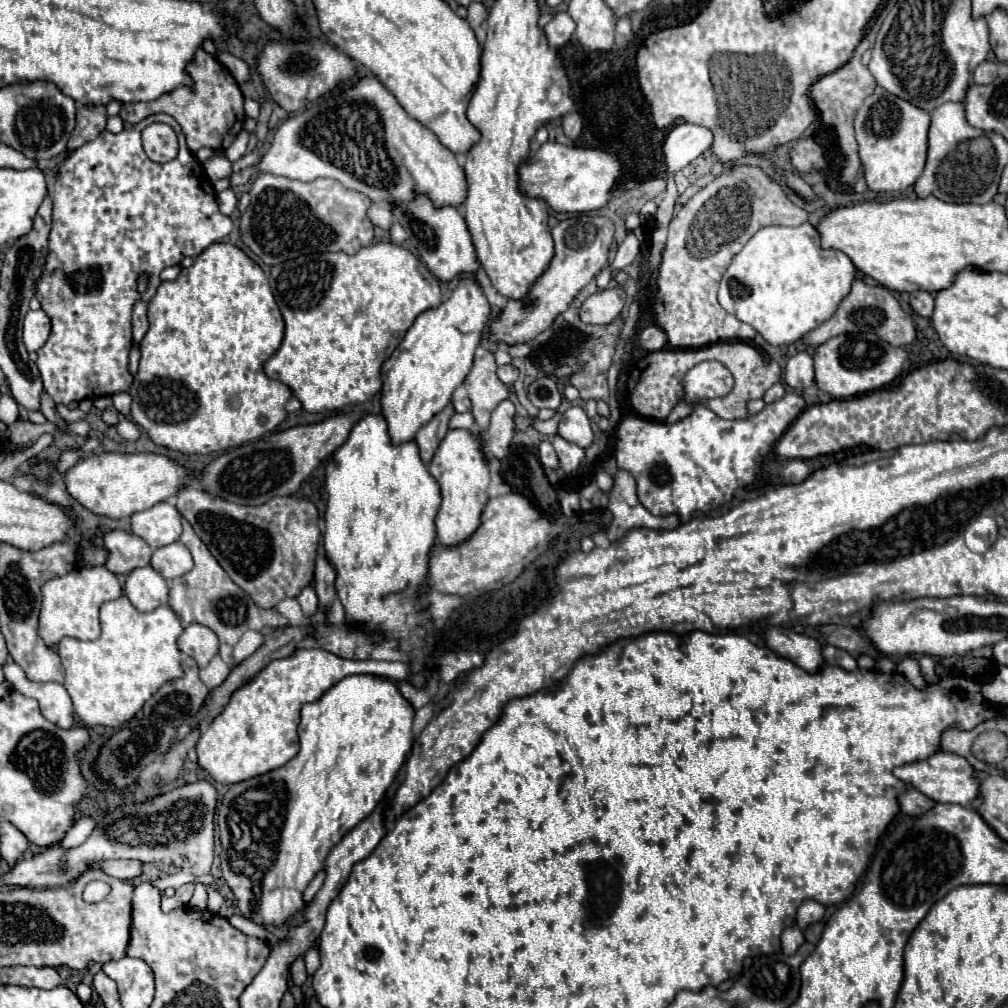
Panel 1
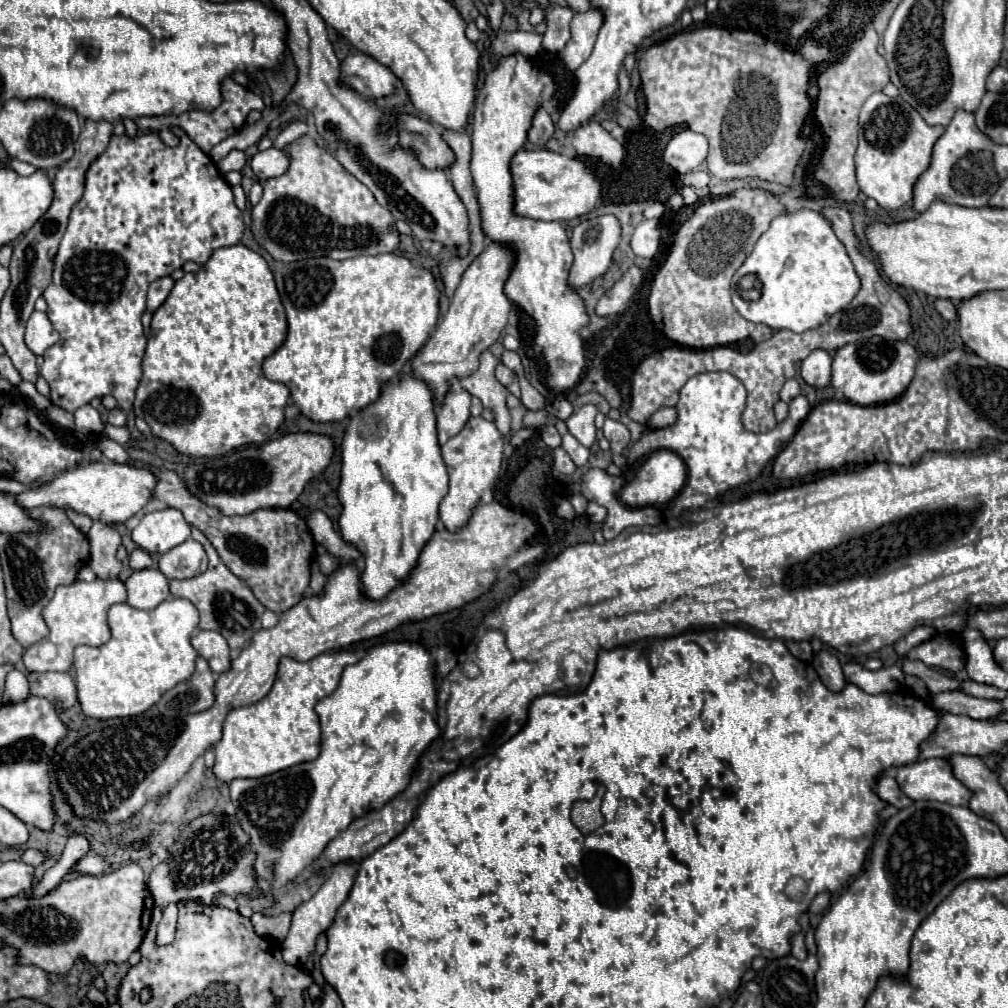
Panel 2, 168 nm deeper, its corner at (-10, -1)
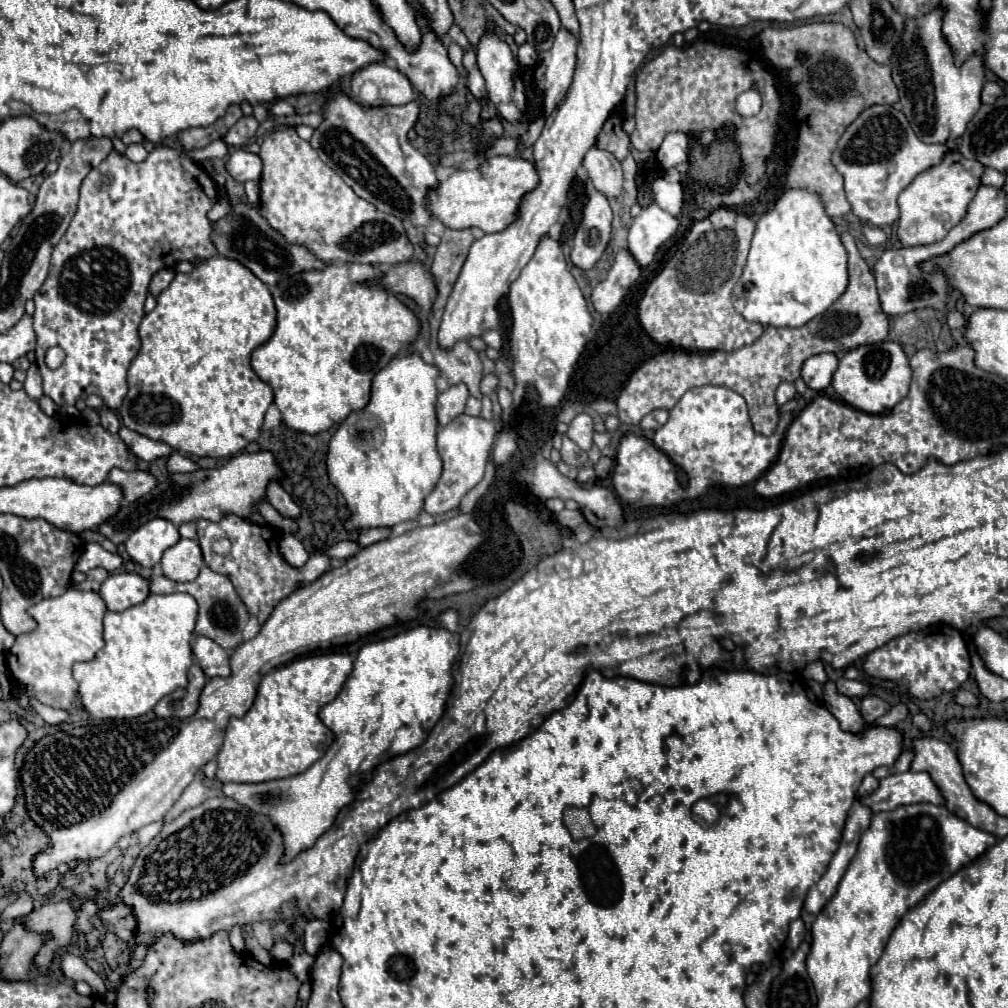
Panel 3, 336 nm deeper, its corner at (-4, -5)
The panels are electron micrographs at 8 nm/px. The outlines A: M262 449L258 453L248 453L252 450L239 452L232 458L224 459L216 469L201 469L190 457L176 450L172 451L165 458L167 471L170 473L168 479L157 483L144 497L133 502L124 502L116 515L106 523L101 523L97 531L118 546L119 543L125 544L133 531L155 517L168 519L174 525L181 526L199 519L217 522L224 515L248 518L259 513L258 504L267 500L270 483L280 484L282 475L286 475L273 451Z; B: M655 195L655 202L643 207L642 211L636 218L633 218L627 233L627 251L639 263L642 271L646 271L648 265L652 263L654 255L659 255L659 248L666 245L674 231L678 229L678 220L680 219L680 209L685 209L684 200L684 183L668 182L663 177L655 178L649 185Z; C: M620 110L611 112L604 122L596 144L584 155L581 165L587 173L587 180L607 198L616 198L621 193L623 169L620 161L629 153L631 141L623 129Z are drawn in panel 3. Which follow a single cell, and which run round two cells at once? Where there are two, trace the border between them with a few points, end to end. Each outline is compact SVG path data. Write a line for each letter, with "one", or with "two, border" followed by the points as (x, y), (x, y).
A: two, border (198, 468), (184, 471), (170, 474)
B: two, border (654, 202), (664, 210), (679, 217)
C: two, border (595, 145), (609, 150), (620, 160)

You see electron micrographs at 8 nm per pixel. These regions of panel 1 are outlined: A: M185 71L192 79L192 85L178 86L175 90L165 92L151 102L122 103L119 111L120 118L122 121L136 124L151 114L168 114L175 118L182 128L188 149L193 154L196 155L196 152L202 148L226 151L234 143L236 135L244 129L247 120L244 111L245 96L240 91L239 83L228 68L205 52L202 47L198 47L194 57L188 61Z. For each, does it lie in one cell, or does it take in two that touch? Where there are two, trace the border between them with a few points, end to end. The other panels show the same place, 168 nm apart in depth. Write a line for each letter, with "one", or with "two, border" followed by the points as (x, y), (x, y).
A: one

